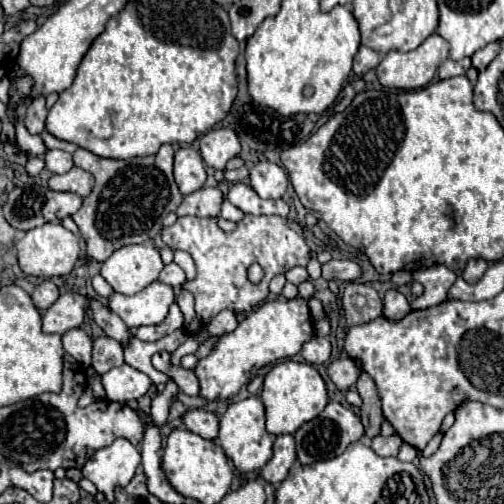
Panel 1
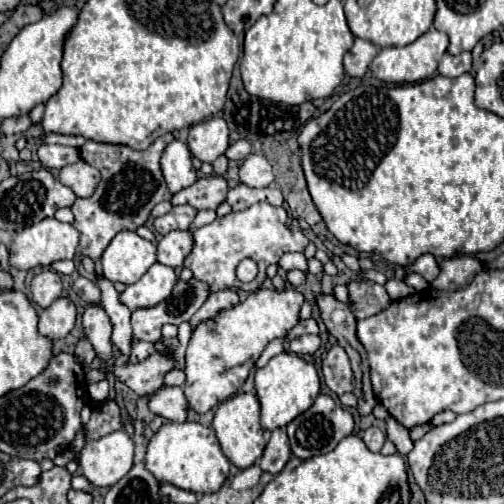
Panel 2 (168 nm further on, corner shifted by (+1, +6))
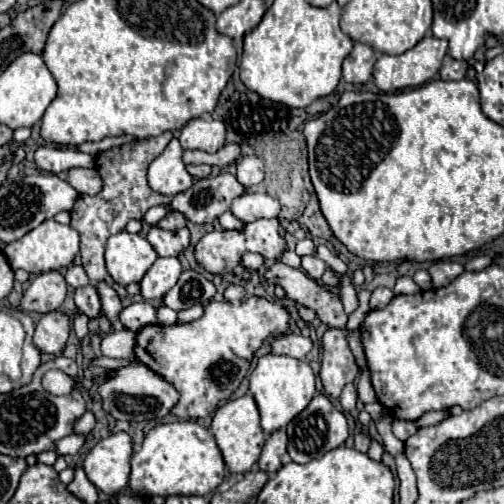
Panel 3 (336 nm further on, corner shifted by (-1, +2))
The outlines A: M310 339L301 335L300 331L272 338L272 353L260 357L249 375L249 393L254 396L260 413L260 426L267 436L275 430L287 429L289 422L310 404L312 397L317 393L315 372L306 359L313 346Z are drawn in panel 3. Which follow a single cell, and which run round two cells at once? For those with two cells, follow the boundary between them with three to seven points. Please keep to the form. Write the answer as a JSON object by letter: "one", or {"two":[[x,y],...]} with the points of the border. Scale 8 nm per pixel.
{"A":{"two":[[271,353],[290,355],[298,359],[305,358]]}}

